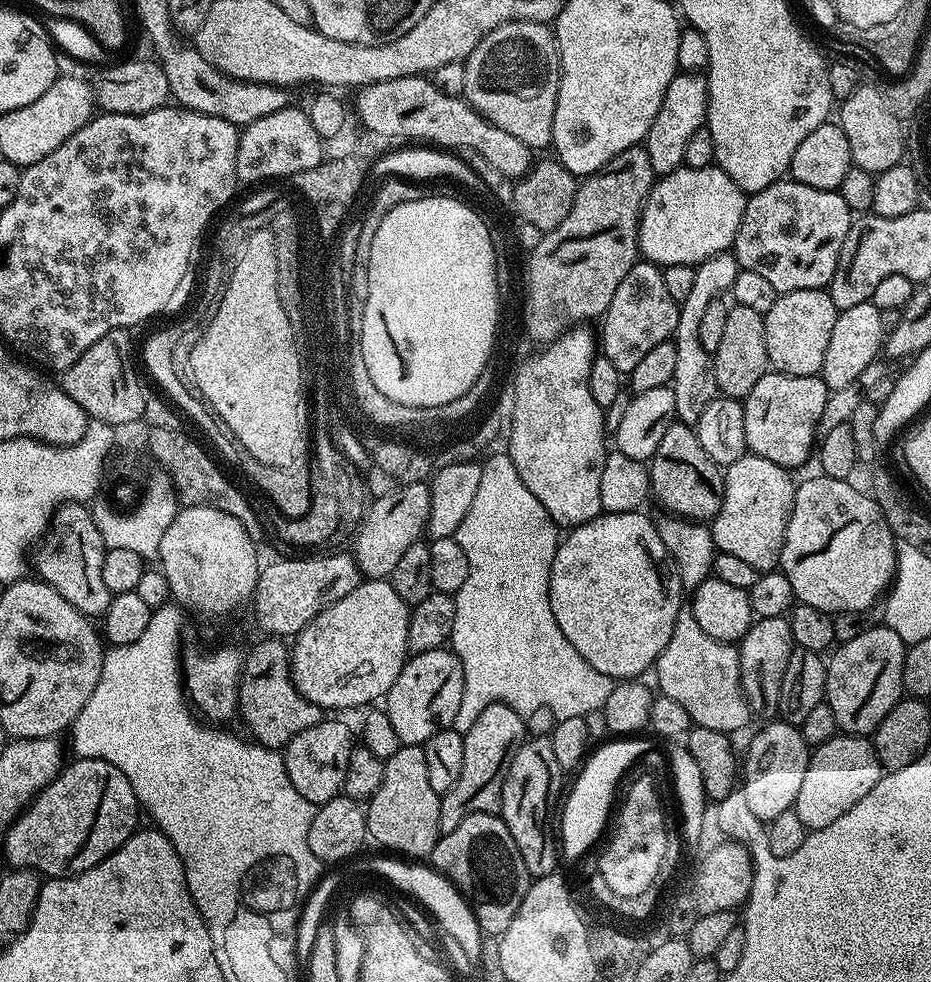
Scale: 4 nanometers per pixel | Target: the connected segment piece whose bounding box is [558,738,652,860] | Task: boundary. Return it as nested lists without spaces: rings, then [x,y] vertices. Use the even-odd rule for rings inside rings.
[[[618,738],[595,747],[575,775],[572,790],[562,806],[558,820],[561,853],[574,860],[586,853],[599,838],[616,800],[619,782],[641,756],[651,751],[651,744],[644,738]],[[598,748],[598,749],[596,749]]]

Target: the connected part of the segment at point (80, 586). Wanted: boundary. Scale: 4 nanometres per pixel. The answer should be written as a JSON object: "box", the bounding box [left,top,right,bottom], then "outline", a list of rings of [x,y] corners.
{"box":[34,503,113,617],"outline":[[[83,503],[62,504],[56,509],[50,517],[48,531],[40,537],[35,552],[34,572],[39,579],[52,584],[54,590],[58,590],[58,594],[62,594],[62,598],[66,598],[66,602],[70,602],[70,606],[83,616],[103,617],[113,598],[112,592],[106,590],[106,582],[102,582],[105,546],[91,511]]]}

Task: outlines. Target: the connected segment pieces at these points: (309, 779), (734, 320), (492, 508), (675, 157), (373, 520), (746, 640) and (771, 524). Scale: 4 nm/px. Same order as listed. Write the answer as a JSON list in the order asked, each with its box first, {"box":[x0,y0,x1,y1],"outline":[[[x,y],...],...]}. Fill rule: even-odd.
[{"box":[282,718,354,806],"outline":[[[325,718],[319,720],[310,730],[302,730],[289,744],[284,745],[282,755],[286,774],[290,774],[290,782],[294,782],[294,790],[306,798],[313,806],[330,802],[341,795],[346,778],[346,766],[350,766],[350,754],[354,747],[354,732],[340,720]]]},{"box":[712,303,770,401],"outline":[[[733,303],[726,314],[726,327],[718,341],[718,350],[712,353],[712,361],[719,395],[743,401],[744,397],[750,394],[750,390],[754,390],[758,378],[770,371],[764,313],[750,310],[750,306]]]},{"box":[450,451,617,734],"outline":[[[507,451],[495,452],[491,453],[493,456],[489,460],[485,459],[482,463],[482,482],[478,482],[478,490],[474,493],[474,503],[470,506],[470,510],[466,510],[466,518],[462,518],[454,537],[458,546],[462,546],[462,554],[466,554],[466,562],[470,562],[470,574],[466,574],[466,582],[462,582],[460,589],[454,593],[456,609],[450,639],[451,651],[455,652],[456,657],[462,662],[462,674],[464,675],[462,706],[458,706],[458,714],[452,723],[452,727],[461,734],[468,732],[470,726],[474,726],[478,714],[482,714],[482,710],[486,710],[486,706],[491,704],[508,704],[519,716],[523,717],[527,717],[528,713],[539,708],[548,708],[557,720],[583,717],[591,712],[601,711],[606,698],[610,698],[610,690],[614,690],[617,683],[606,674],[598,674],[598,670],[594,670],[594,666],[590,666],[590,662],[586,662],[586,658],[582,658],[582,654],[578,654],[578,650],[574,650],[574,646],[570,646],[570,642],[566,642],[566,634],[562,634],[562,630],[558,630],[558,622],[554,618],[554,610],[550,606],[548,597],[552,563],[558,543],[558,535],[556,536],[558,526],[550,518],[546,506],[542,506],[542,502],[538,502],[538,498],[534,498],[534,494],[530,494],[530,490],[526,490],[526,482],[522,482],[522,478],[518,478],[518,470],[514,470],[514,462],[509,458]]]},{"box":[646,72,708,177],"outline":[[[680,72],[666,86],[666,98],[658,106],[658,114],[648,131],[646,147],[650,154],[650,166],[657,177],[670,175],[681,167],[686,154],[686,142],[694,130],[705,127],[708,118],[708,81],[694,72]]]},{"box":[354,483,432,580],"outline":[[[427,483],[402,486],[400,490],[378,498],[374,506],[363,513],[354,532],[356,552],[354,559],[361,573],[370,580],[383,580],[391,577],[394,566],[425,535],[430,518],[430,498],[432,489]]]},{"box":[738,616,794,717],"outline":[[[788,616],[759,618],[738,642],[740,653],[740,685],[753,717],[775,717],[779,710],[779,696],[782,694],[783,676],[790,663],[794,645]]]},{"box":[711,454,797,572],"outline":[[[746,454],[727,465],[724,472],[724,497],[718,514],[711,521],[712,540],[719,551],[734,554],[756,572],[770,572],[779,565],[786,526],[794,506],[797,481],[789,469],[767,458]]]}]

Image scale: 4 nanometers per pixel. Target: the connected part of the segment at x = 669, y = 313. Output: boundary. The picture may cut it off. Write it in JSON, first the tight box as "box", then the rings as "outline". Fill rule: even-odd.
{"box":[598,262,679,374],"outline":[[[638,262],[629,270],[626,278],[618,282],[618,290],[614,290],[614,298],[610,298],[600,332],[598,328],[599,351],[610,358],[614,366],[618,366],[621,374],[631,374],[648,351],[675,337],[679,313],[679,303],[670,298],[666,290],[666,278],[661,265]]]}

